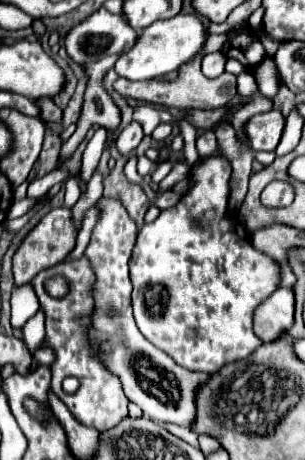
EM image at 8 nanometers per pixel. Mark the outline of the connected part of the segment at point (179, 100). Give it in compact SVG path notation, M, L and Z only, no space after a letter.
M209 36L207 46L203 46L203 54L199 54L199 58L191 58L191 62L187 62L187 66L179 66L179 70L177 70L179 78L175 78L171 82L163 82L159 78L155 78L151 82L129 82L125 78L119 78L115 82L115 90L125 98L133 98L137 102L149 102L149 104L165 106L165 108L205 108L207 110L207 108L225 106L237 94L237 76L223 72L219 78L209 80L201 74L201 56L205 56L207 52L217 52L223 42L225 42L225 36Z

